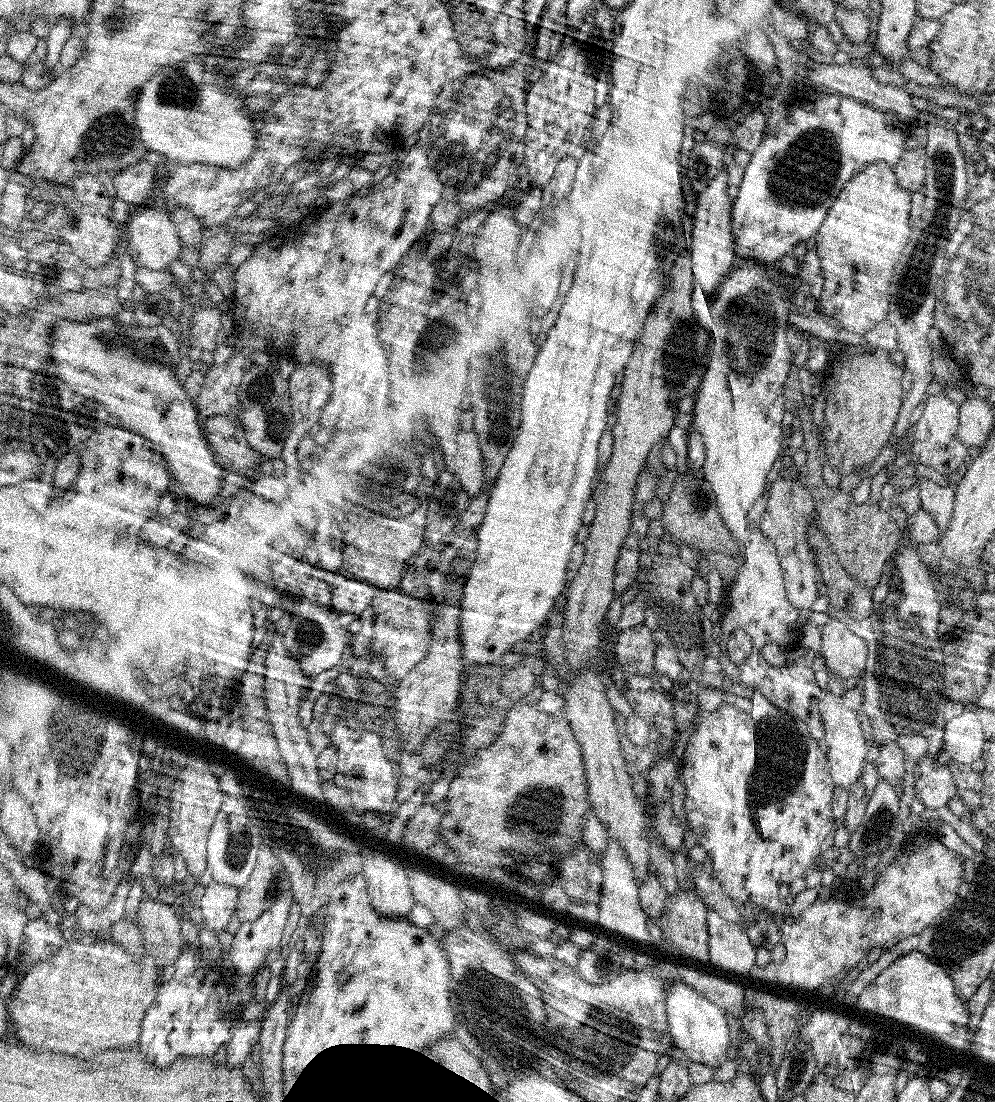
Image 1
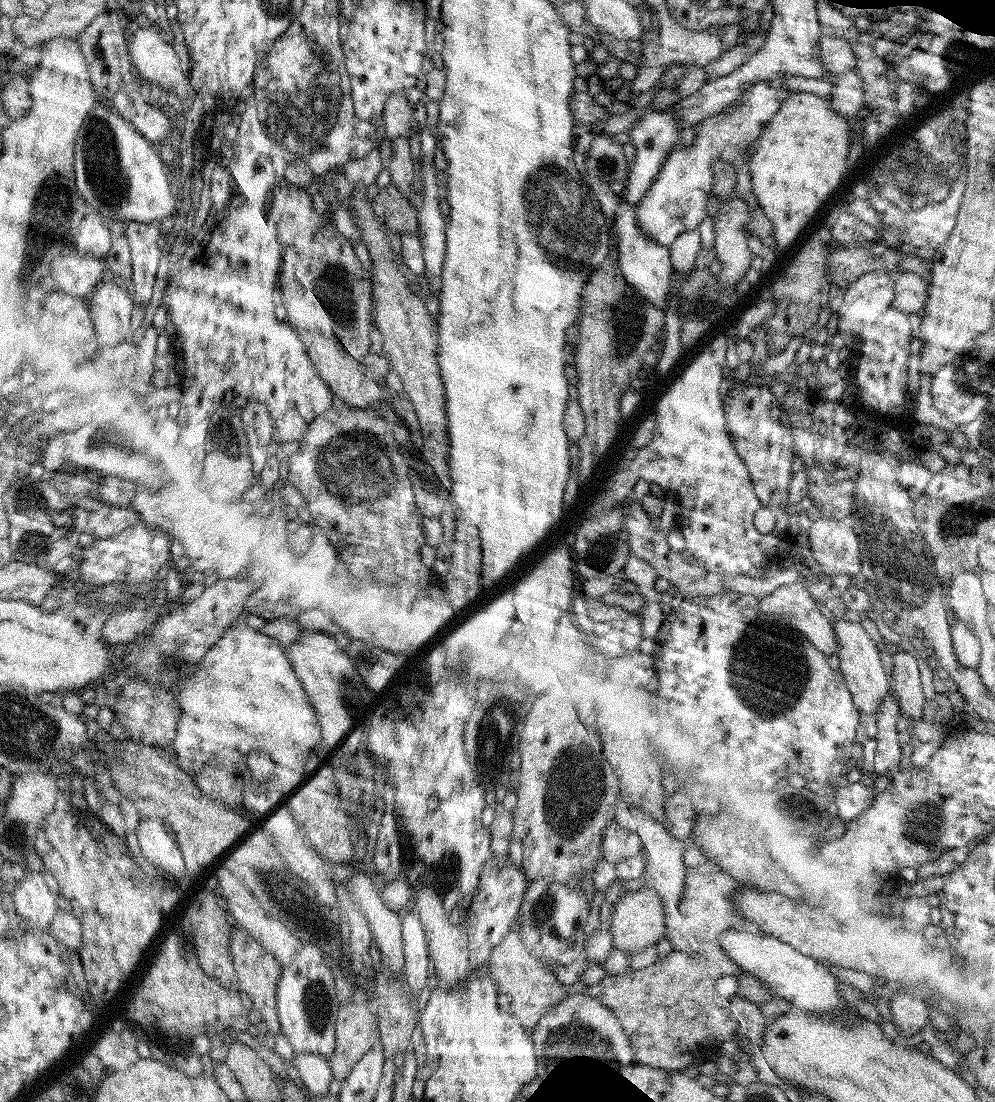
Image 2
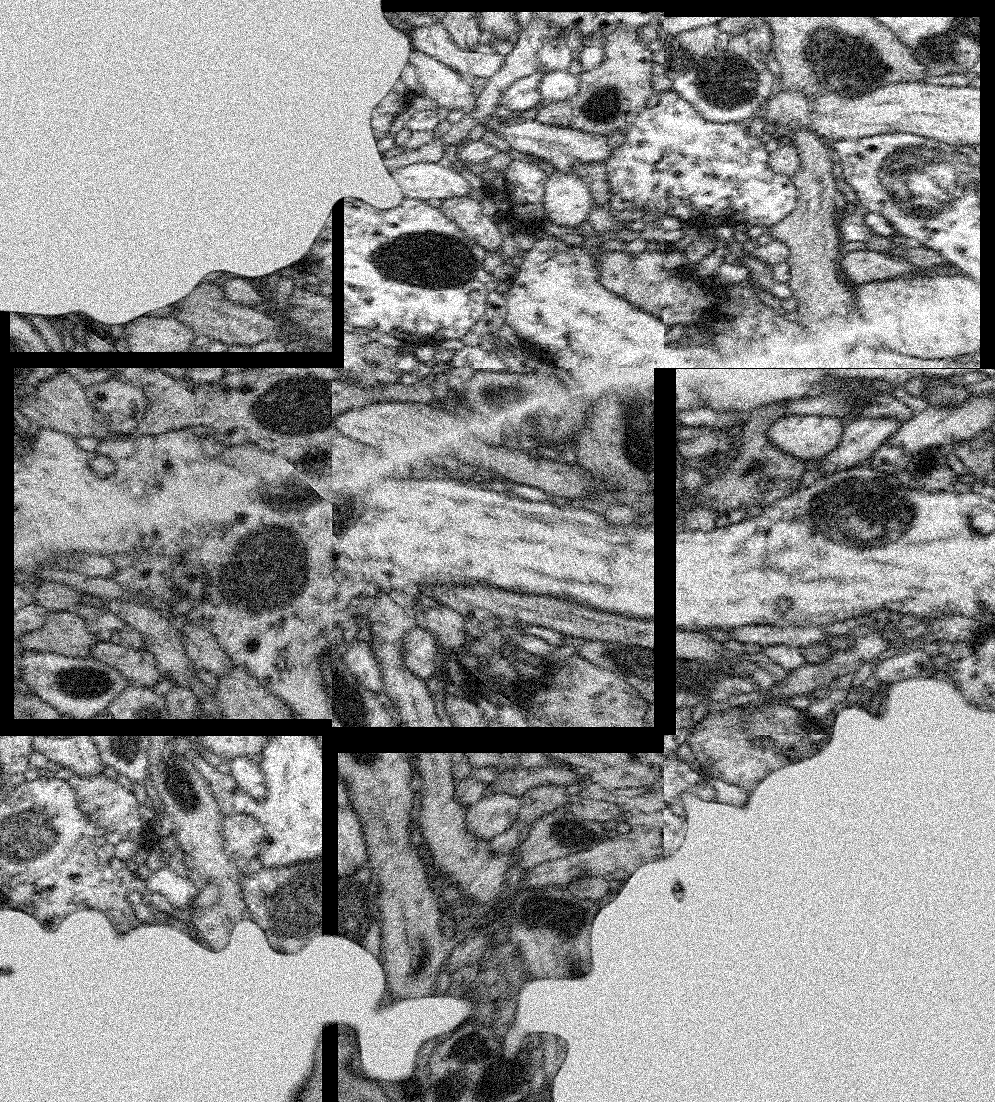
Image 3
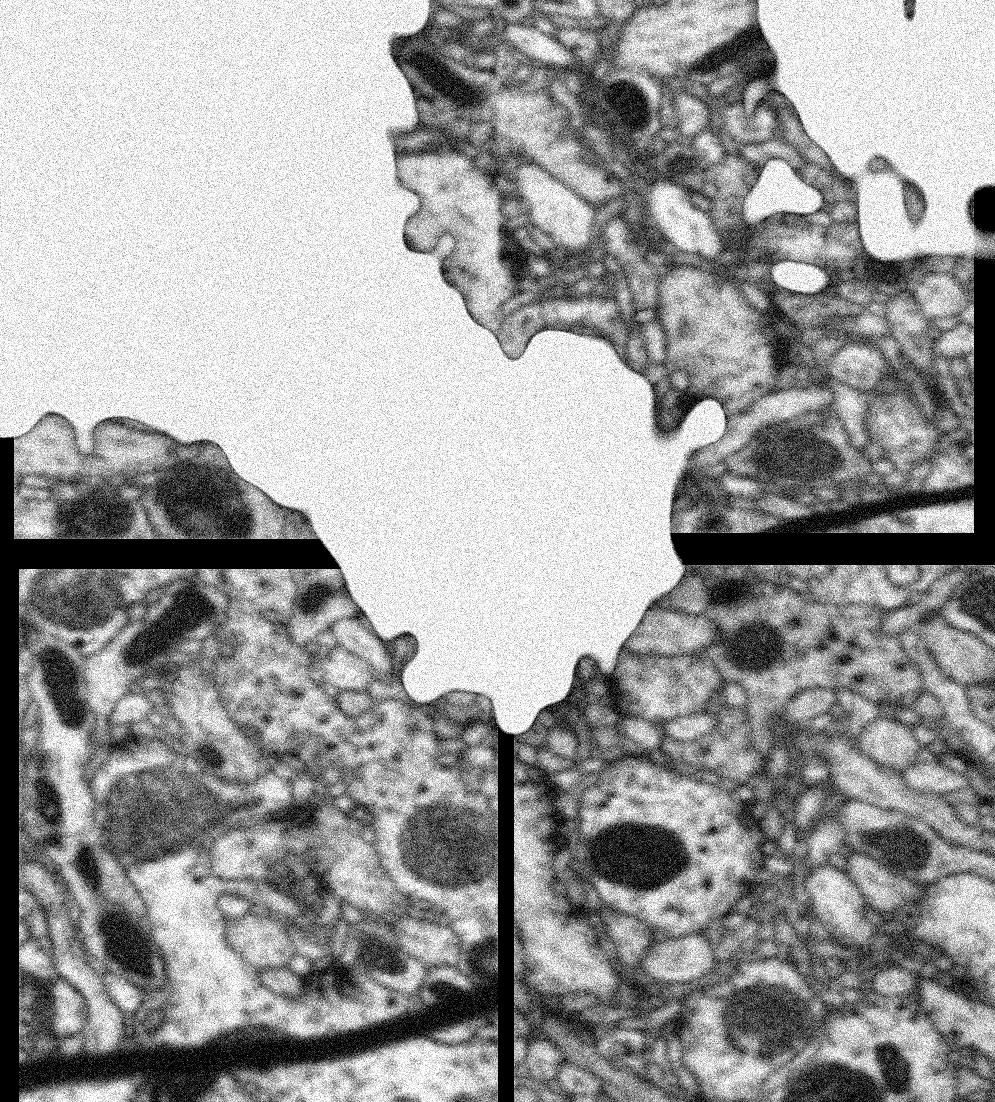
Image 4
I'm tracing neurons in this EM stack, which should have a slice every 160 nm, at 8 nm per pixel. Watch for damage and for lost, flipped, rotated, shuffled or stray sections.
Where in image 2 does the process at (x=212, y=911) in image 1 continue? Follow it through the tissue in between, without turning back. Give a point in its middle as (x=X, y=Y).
(x=316, y=1071)

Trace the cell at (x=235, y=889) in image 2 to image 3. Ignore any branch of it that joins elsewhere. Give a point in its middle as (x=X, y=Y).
(x=123, y=744)

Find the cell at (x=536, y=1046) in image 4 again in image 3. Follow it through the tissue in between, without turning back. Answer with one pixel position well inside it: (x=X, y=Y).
(x=522, y=96)

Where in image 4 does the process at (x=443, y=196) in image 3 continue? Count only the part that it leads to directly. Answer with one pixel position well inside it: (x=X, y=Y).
(x=682, y=960)

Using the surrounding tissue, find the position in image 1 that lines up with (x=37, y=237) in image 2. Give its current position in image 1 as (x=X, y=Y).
(x=81, y=174)

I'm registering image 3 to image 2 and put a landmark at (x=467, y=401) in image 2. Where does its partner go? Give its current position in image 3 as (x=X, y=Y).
(x=648, y=602)

